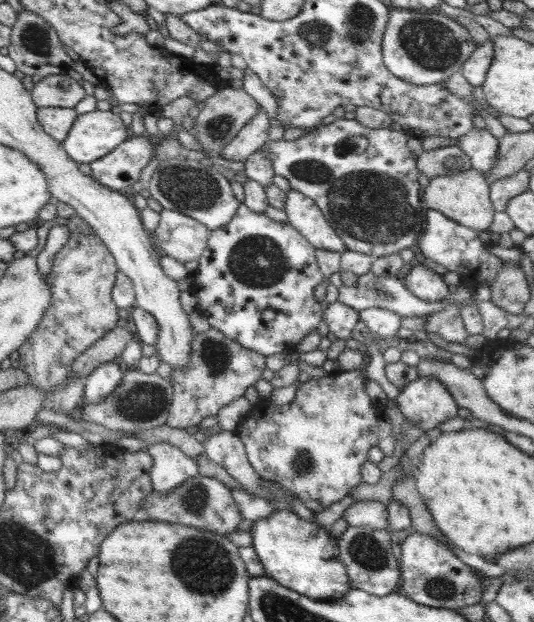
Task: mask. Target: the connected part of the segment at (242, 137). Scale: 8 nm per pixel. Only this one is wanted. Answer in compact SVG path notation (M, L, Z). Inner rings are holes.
M258 106L258 112L253 118L250 118L244 127L236 134L236 137L224 147L222 153L225 159L231 161L242 161L248 158L252 153L258 152L262 145L268 140L268 129L270 127L270 117L262 106Z

